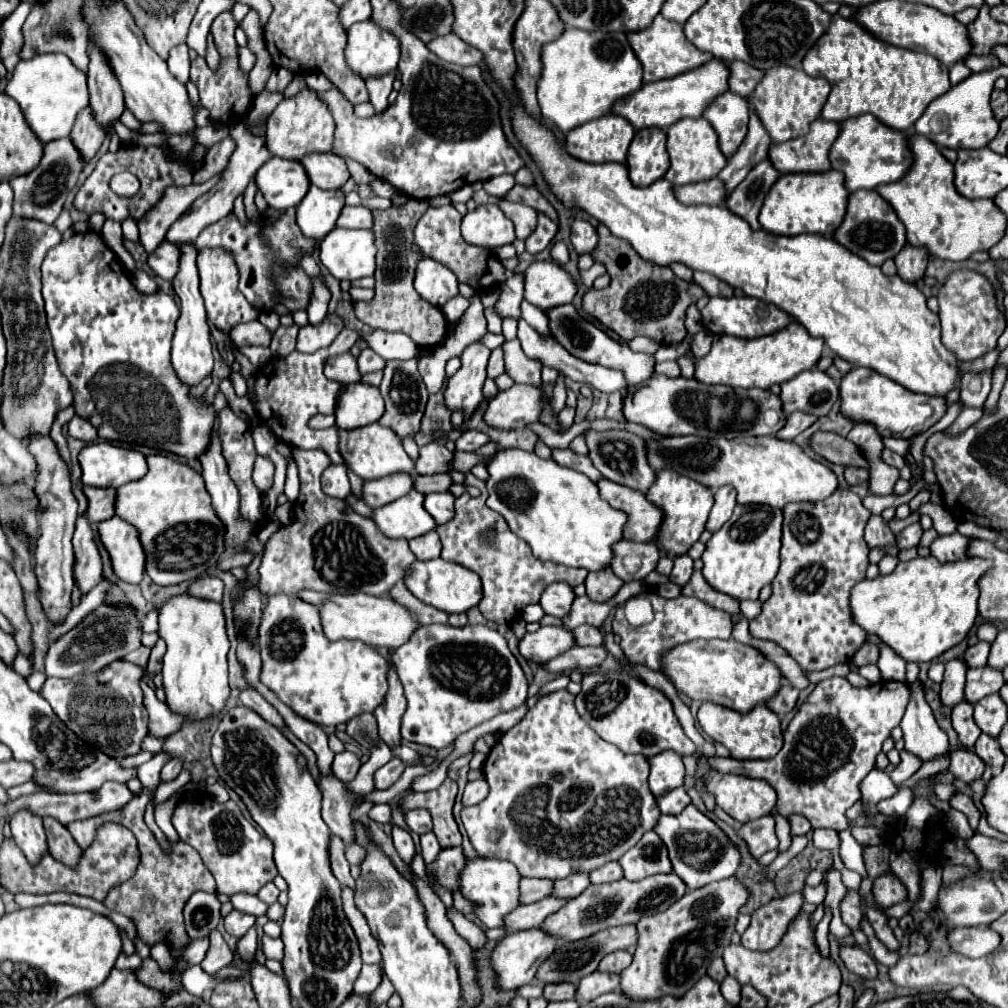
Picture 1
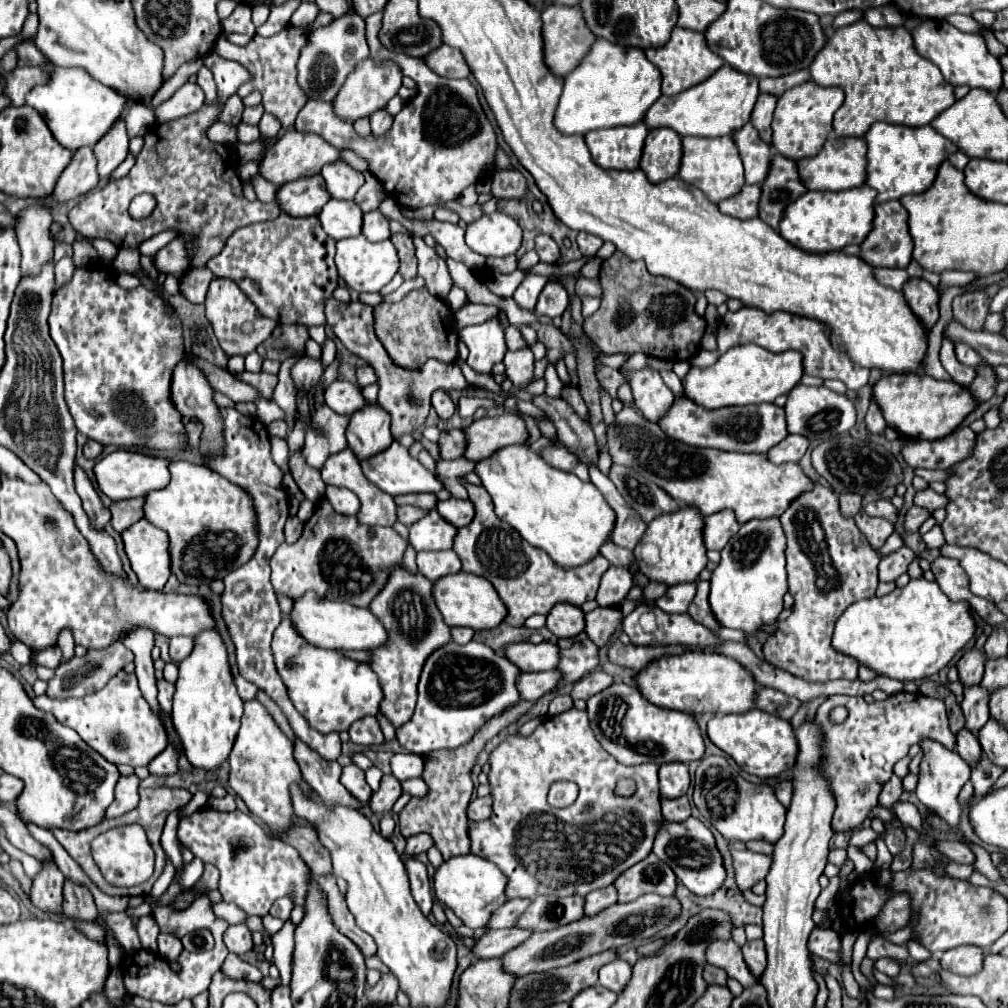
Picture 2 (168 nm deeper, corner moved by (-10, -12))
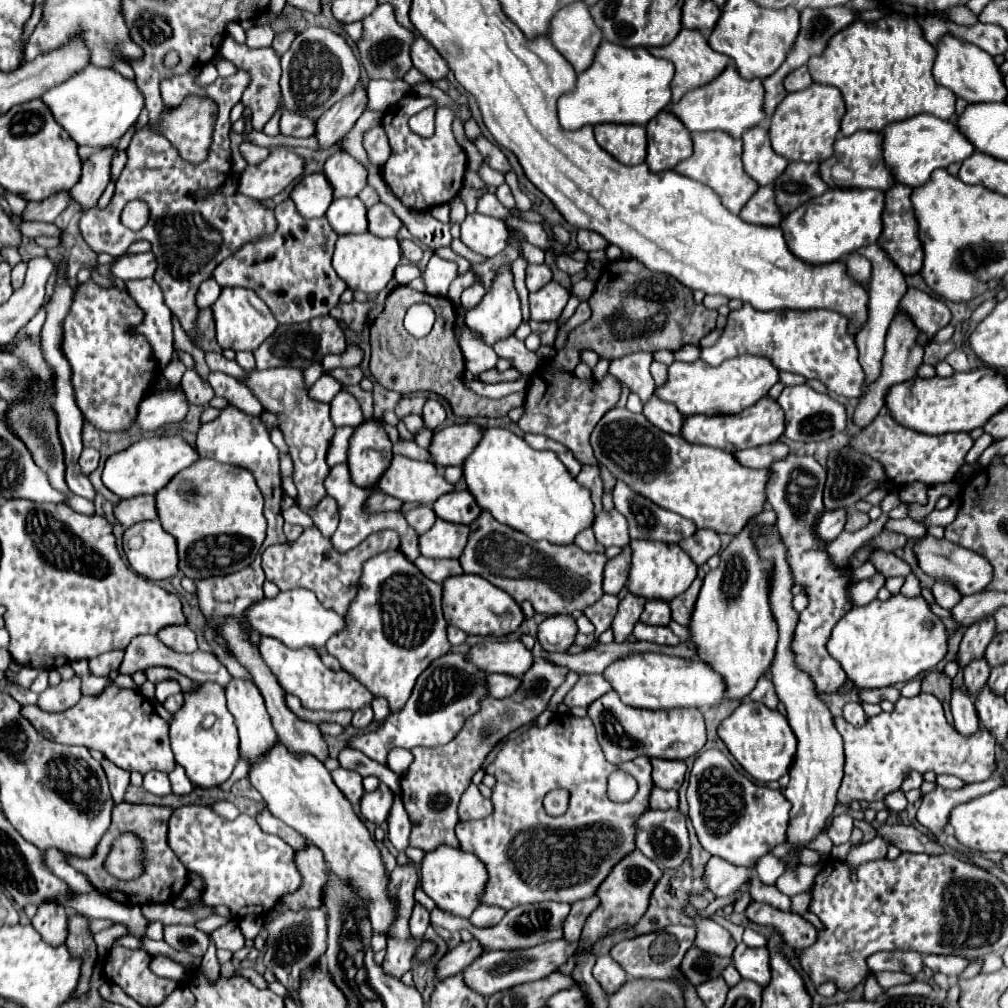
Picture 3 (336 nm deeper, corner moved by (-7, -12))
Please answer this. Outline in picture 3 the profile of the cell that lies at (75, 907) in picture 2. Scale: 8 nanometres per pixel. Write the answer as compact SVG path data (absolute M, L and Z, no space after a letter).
M71 914L67 920L67 940L65 944L71 946L75 956L83 956L83 980L79 980L79 992L75 996L87 992L87 978L91 978L91 968L97 960L97 950L93 942L93 934L89 930L89 918L83 914Z

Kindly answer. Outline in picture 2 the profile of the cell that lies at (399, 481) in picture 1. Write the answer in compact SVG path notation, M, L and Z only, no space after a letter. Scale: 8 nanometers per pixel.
M400 506L398 508L398 520L406 526L412 526L414 522L422 520L422 516L426 516L428 510L420 510L420 508L414 508L414 506Z

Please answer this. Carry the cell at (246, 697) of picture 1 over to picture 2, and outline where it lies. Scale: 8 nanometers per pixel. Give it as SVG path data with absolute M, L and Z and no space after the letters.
M236 674L236 676L234 676L234 684L236 684L238 694L242 696L242 700L252 700L252 698L256 698L258 688L256 688L252 682L248 682L246 678L242 678L240 674Z

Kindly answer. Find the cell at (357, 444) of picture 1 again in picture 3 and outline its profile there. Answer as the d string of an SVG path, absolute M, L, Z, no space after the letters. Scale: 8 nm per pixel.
M395 454L389 468L377 480L377 488L403 502L433 506L439 496L451 492L455 486L449 484L433 464Z

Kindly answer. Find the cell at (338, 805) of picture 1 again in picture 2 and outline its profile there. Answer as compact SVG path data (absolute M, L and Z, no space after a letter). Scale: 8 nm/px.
M300 738L294 740L294 760L300 766L302 778L310 788L326 802L326 804L344 804L352 808L360 808L362 804L346 792L346 788L340 784L340 764L336 760L326 760L318 756L314 750L310 750Z

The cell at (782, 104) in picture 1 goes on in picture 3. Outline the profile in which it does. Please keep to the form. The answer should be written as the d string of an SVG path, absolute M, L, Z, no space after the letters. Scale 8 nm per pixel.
M813 82L809 88L789 92L775 108L769 124L769 136L773 150L787 160L823 162L833 152L833 142L839 134L839 120L845 112L841 92L835 86Z

